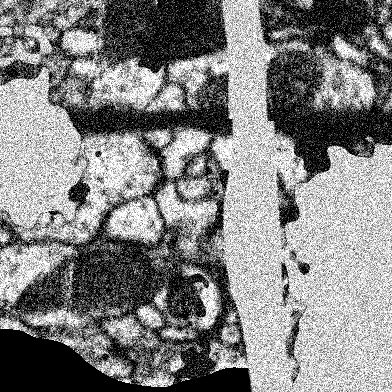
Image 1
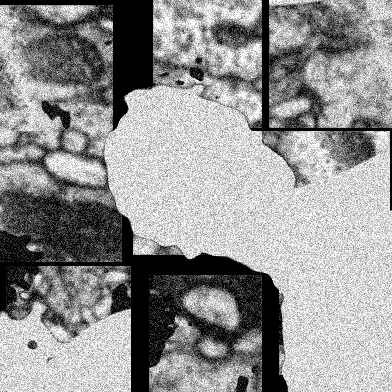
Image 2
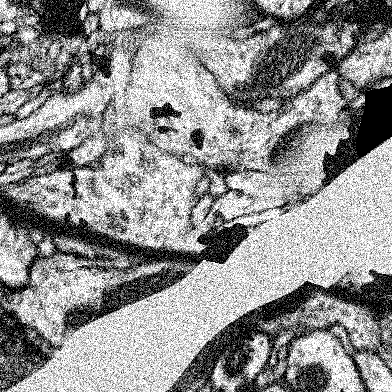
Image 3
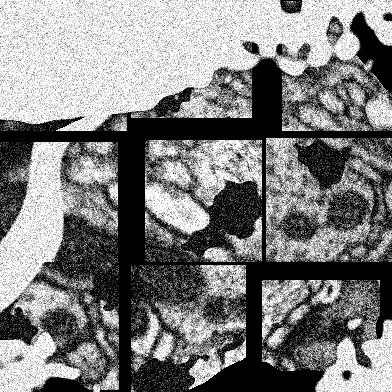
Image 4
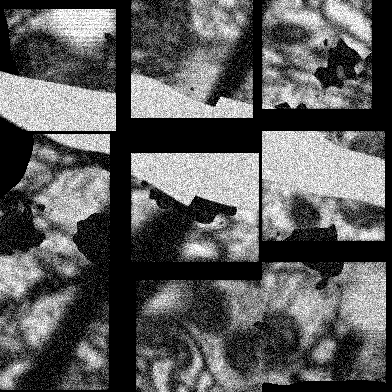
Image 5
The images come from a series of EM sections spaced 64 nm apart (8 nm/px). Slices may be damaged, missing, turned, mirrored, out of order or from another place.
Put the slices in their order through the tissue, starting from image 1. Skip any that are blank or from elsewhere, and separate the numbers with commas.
1, 3, 2, 4, 5

